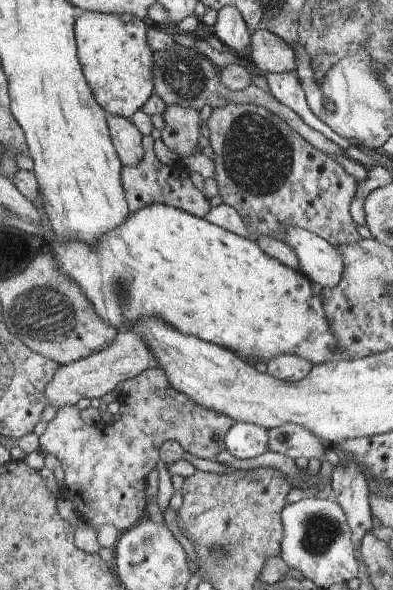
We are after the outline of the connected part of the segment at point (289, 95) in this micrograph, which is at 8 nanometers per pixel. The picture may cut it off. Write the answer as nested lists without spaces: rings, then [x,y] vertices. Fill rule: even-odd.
[[[295,72],[266,73],[264,76],[269,85],[270,93],[279,102],[282,102],[285,106],[291,108],[295,114],[299,115],[307,126],[321,132],[327,139],[335,142],[343,150],[351,146],[349,140],[341,138],[325,122],[319,120],[313,114],[313,111],[309,108],[306,101],[306,92]]]

